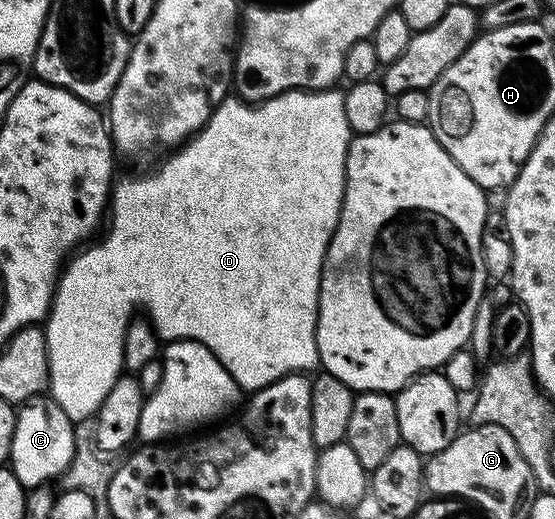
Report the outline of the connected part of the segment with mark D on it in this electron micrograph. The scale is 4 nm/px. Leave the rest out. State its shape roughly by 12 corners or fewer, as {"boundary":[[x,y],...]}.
{"boundary":[[335,88],[228,97],[64,265],[83,424],[136,313],[247,392],[318,359],[353,137]]}

